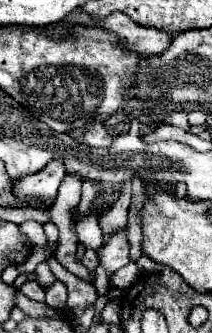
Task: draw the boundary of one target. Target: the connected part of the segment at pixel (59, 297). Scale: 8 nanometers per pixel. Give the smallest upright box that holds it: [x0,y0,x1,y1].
[46,281,68,309]

